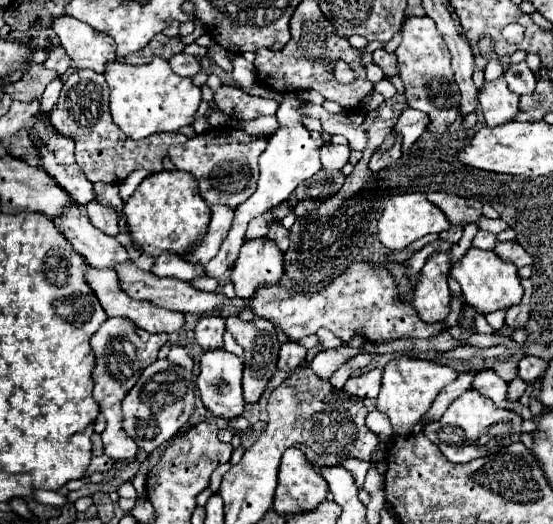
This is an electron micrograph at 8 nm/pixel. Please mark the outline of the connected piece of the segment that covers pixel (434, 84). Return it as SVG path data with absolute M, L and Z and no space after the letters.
M428 16L406 18L402 28L402 42L396 48L396 56L398 56L398 76L404 84L406 106L418 108L424 114L428 114L430 132L444 134L460 114L460 94L458 94L458 84L454 82L450 50L444 44L442 36L438 34L434 20Z

